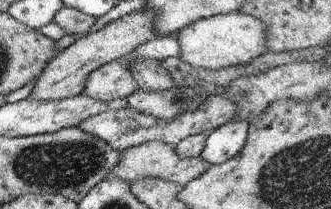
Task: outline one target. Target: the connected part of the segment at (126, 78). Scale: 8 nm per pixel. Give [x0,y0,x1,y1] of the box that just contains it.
[83,53,149,102]

